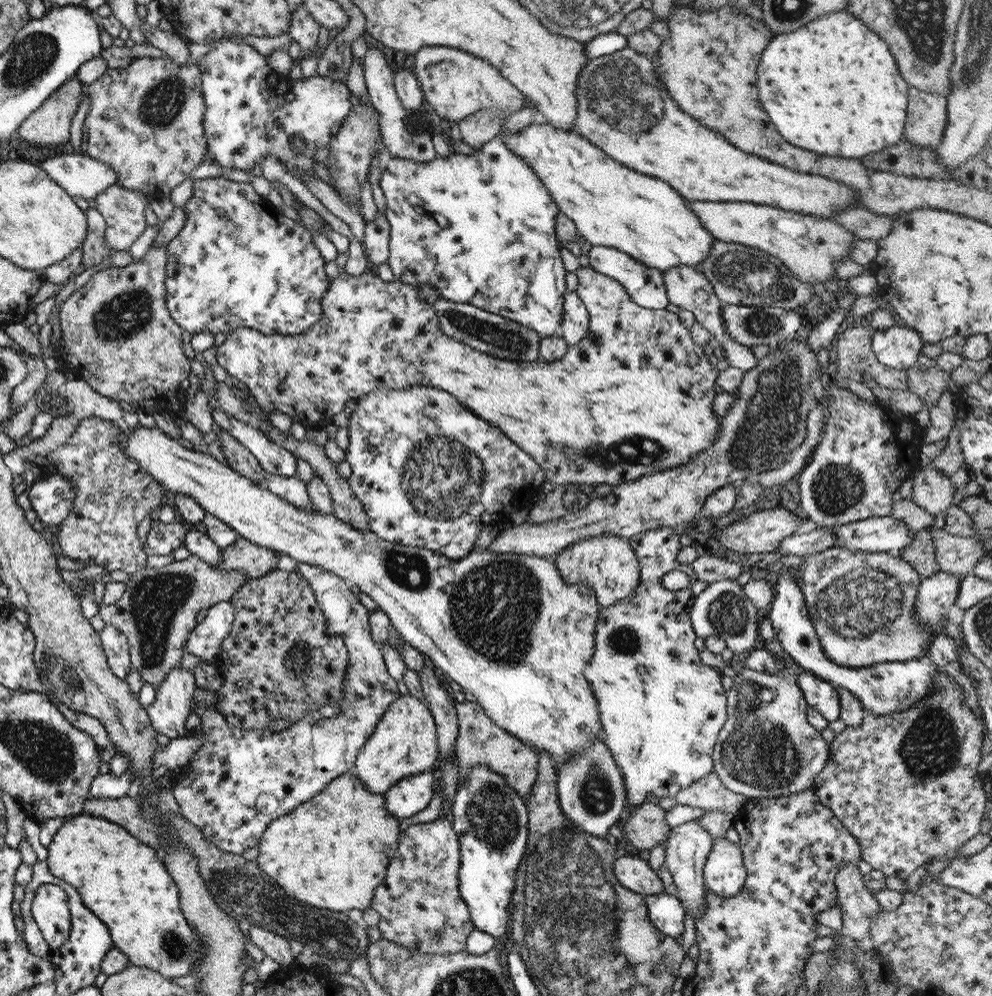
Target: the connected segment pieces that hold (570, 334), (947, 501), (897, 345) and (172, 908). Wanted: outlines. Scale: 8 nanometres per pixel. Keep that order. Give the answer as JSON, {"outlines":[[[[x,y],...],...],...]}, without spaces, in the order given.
{"outlines":[[[[566,291],[563,296],[562,308],[563,313],[561,314],[558,335],[569,348],[579,344],[587,335],[588,313],[575,291]]],[[[922,468],[912,477],[911,501],[933,517],[945,512],[952,504],[955,487],[948,476],[930,468]]],[[[897,323],[871,332],[871,352],[887,368],[902,371],[919,358],[923,342],[915,330]]],[[[80,813],[67,817],[46,849],[49,872],[79,892],[83,904],[107,926],[112,946],[120,950],[131,965],[157,971],[167,979],[193,972],[202,944],[194,929],[181,916],[177,888],[153,847],[139,842],[117,824]]]]}

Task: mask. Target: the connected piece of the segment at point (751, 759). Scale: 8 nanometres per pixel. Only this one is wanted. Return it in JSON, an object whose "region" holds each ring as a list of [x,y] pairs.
{"region":[[[775,638],[764,641],[762,646],[780,660],[784,671],[780,675],[755,670],[741,670],[732,677],[732,685],[726,691],[726,719],[718,732],[712,752],[715,775],[727,790],[751,798],[771,798],[797,794],[813,786],[813,780],[824,768],[830,745],[823,741],[806,719],[806,702],[798,685],[798,674],[803,670],[784,650]]]}

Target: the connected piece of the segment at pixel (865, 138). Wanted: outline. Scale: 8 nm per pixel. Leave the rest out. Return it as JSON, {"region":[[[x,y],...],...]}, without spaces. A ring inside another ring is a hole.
{"region":[[[843,10],[810,20],[793,32],[774,34],[762,50],[755,78],[758,99],[777,132],[789,144],[841,158],[879,152],[902,138],[908,84],[901,80],[887,44],[857,17]]]}

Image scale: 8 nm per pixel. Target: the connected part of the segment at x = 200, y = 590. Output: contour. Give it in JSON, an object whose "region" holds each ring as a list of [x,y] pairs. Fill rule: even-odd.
{"region":[[[189,555],[188,558],[179,561],[171,561],[160,568],[144,567],[138,573],[129,575],[126,581],[126,590],[118,601],[112,605],[104,605],[97,602],[98,618],[104,623],[112,624],[125,636],[129,649],[130,666],[140,674],[143,682],[158,687],[166,674],[178,666],[183,656],[183,643],[188,632],[196,625],[195,614],[202,608],[209,609],[212,604],[219,601],[229,601],[231,595],[249,578],[246,578],[238,570],[220,570],[211,568],[207,562],[203,562],[198,556]]]}

